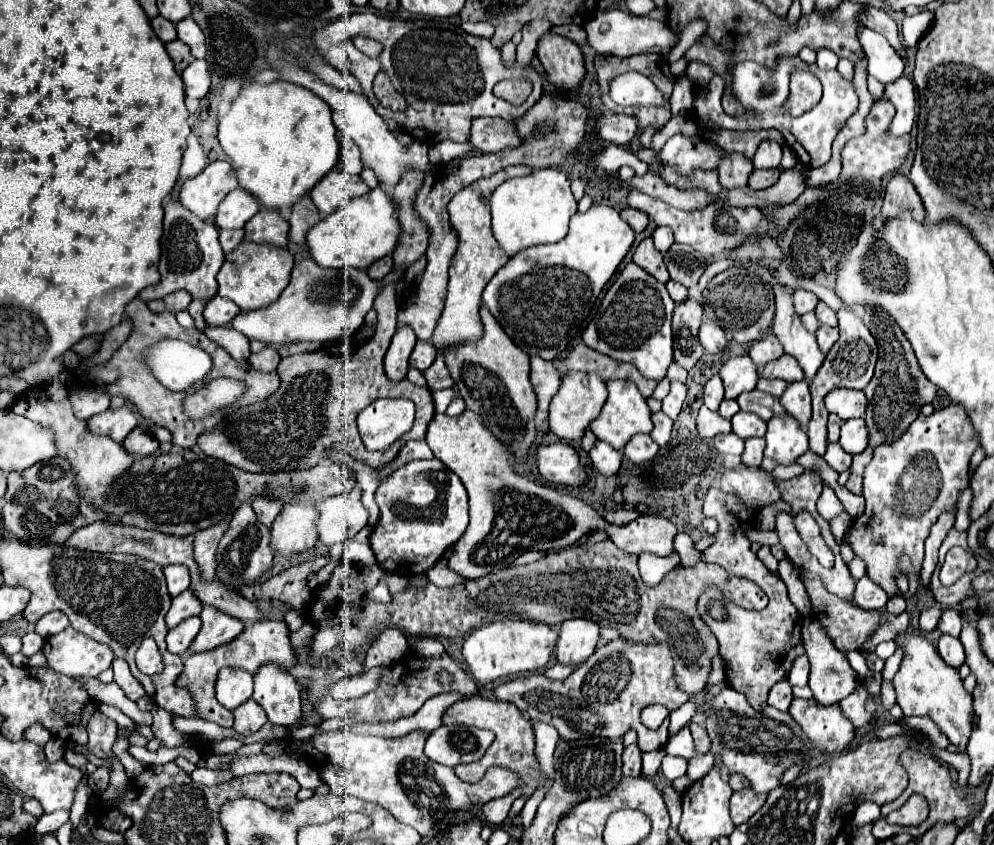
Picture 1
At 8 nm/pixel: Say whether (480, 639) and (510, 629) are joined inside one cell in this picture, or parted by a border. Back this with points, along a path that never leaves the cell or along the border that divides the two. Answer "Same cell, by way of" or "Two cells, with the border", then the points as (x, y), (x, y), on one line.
Same cell, by way of (495, 634)

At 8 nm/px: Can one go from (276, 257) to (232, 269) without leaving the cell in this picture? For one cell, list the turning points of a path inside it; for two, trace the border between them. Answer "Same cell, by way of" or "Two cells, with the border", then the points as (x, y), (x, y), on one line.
Same cell, by way of (254, 263)

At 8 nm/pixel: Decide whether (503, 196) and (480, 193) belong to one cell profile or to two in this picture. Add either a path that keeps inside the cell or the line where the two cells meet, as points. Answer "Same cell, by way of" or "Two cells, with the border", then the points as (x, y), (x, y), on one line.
Two cells, with the border (510, 257), (501, 248), (493, 234), (490, 199), (493, 192), (505, 180), (526, 176), (533, 170)

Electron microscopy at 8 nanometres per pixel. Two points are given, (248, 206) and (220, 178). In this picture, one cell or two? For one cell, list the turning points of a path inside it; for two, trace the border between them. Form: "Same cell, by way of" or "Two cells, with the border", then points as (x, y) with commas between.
Two cells, with the border (213, 220), (217, 215), (219, 204), (221, 204), (223, 198), (231, 190), (238, 187)

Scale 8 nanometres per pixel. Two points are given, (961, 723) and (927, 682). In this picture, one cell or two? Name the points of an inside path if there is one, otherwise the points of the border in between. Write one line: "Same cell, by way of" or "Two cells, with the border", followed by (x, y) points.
Same cell, by way of (942, 702)

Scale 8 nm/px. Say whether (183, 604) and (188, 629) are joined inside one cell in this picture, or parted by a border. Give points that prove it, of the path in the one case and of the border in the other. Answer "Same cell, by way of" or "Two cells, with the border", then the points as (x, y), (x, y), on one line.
Two cells, with the border (168, 629), (175, 628), (175, 626), (178, 626), (183, 620), (186, 620), (187, 618), (192, 618), (193, 616), (200, 616)

